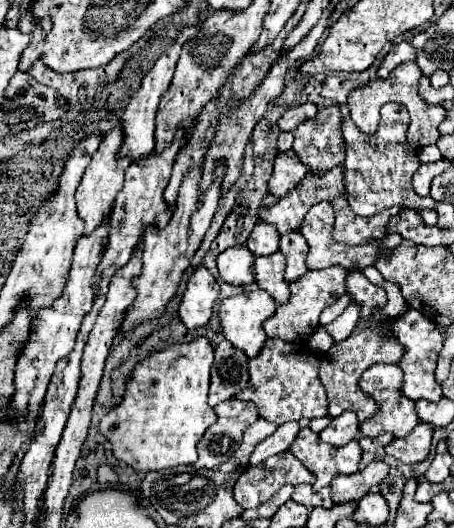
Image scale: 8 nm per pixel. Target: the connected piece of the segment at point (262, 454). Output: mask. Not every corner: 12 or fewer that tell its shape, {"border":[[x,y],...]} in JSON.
{"border":[[297,421],[277,427],[261,441],[251,463],[261,463],[271,455],[287,451],[297,439]]}

